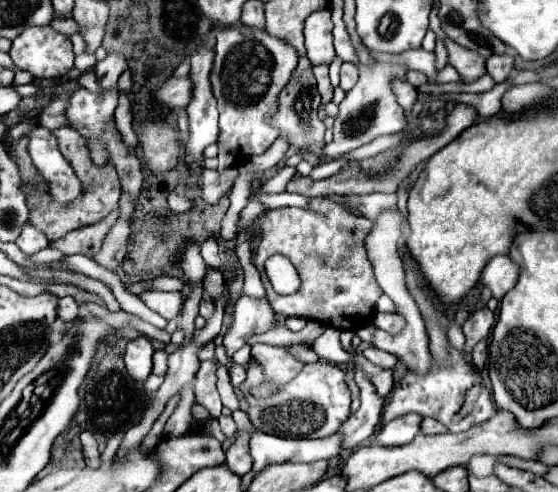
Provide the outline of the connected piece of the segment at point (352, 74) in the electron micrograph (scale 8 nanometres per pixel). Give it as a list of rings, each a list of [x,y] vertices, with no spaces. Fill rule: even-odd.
[[[344,62],[340,68],[340,88],[348,92],[356,84],[356,80],[358,80],[358,70],[354,68],[354,64]]]

